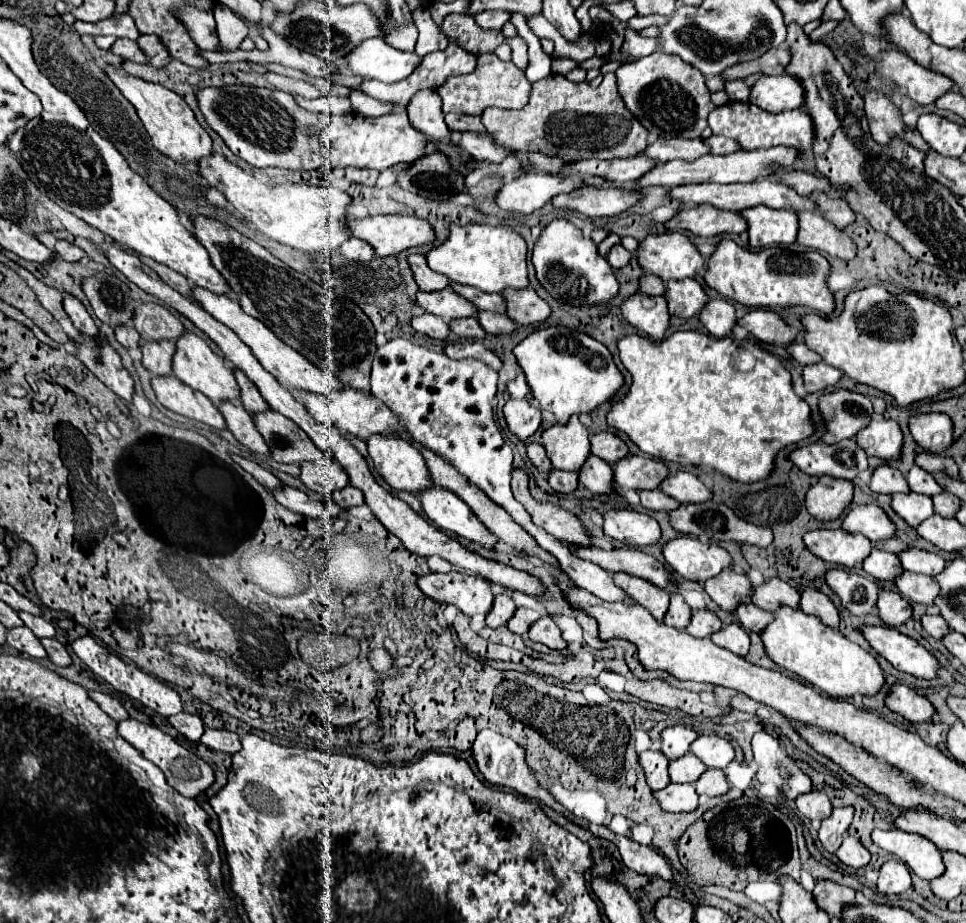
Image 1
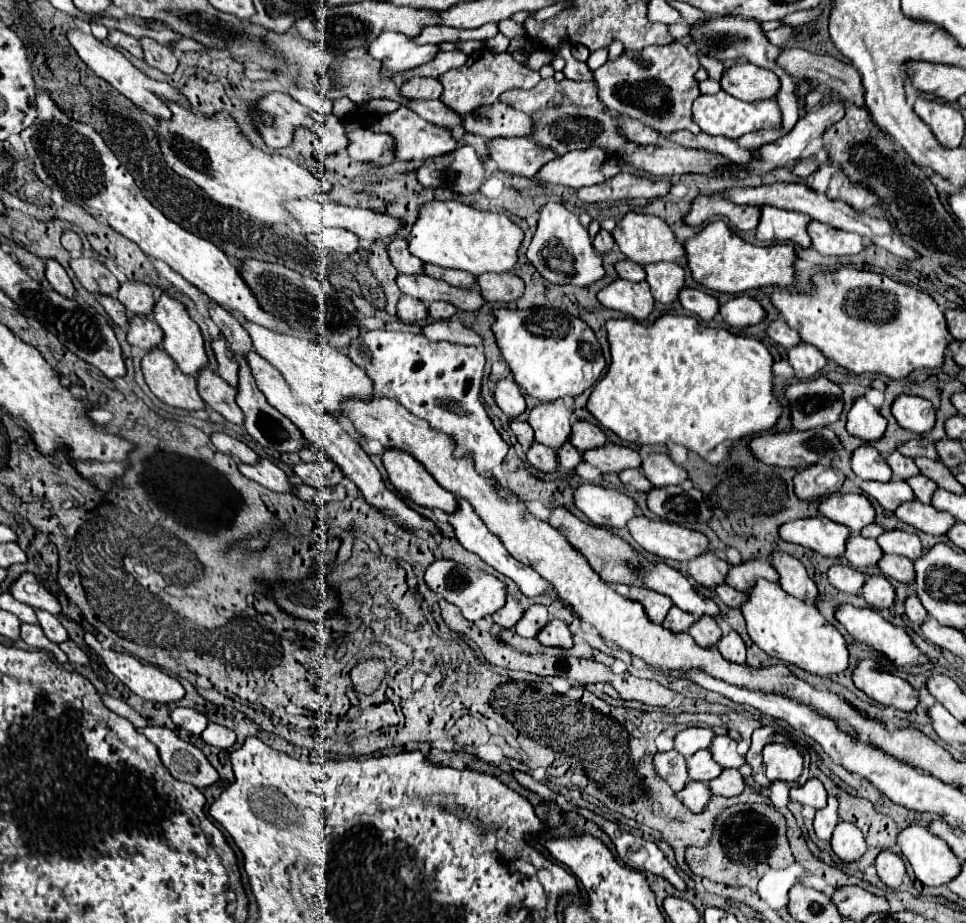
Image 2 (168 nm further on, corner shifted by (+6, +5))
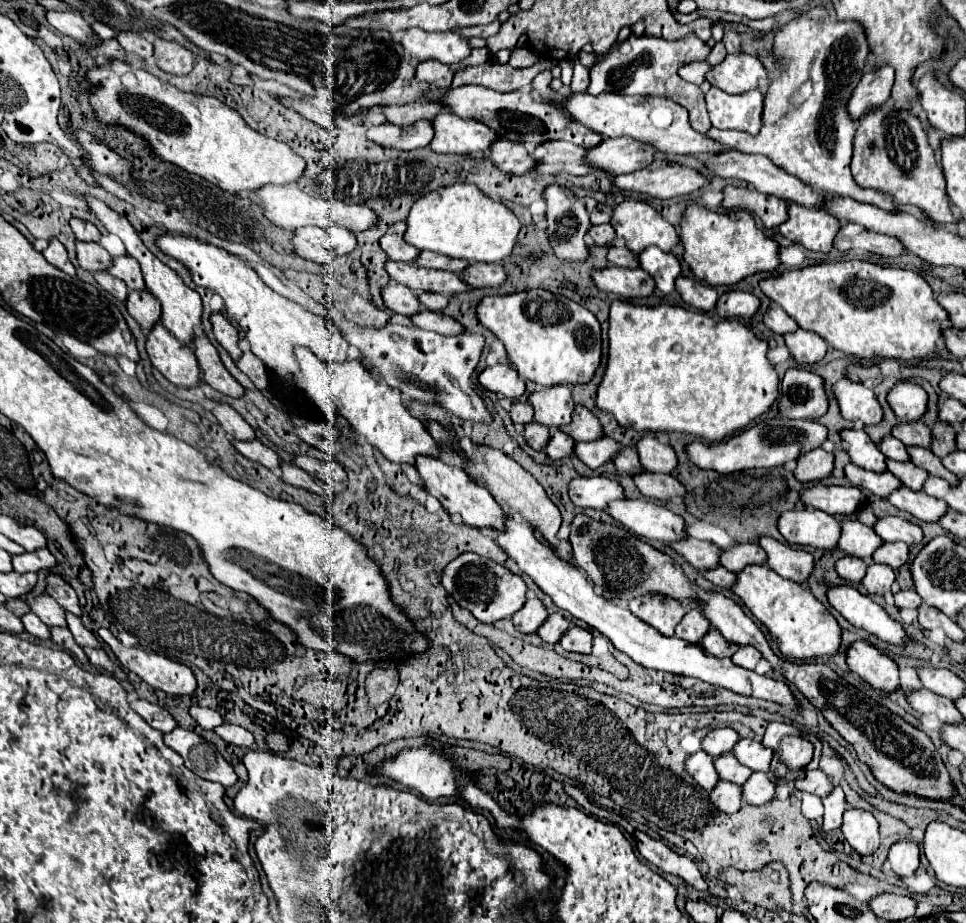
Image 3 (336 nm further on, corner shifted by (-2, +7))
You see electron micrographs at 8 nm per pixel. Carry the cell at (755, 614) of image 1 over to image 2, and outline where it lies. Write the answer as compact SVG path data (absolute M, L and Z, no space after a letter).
M722 584L722 586L718 586L718 590L714 590L718 596L720 596L720 600L726 604L726 606L730 606L730 608L742 608L742 604L746 602L746 594L744 592L738 592L738 590L734 590L734 588L728 588L726 584Z

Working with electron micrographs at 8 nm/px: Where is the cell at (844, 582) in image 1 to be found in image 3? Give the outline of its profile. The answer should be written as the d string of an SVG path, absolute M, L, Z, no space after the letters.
M844 556L836 562L838 576L844 578L846 582L852 582L852 584L862 582L862 578L866 576L866 568L868 568L868 564L862 558L854 558L854 556Z

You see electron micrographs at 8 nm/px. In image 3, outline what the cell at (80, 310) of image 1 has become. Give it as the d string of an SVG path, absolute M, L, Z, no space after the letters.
M50 240L48 248L44 250L44 256L46 256L46 260L48 260L50 264L54 264L56 268L64 270L64 272L66 272L66 274L70 274L70 276L76 276L74 266L72 266L72 262L68 260L66 248L64 248L64 246L62 246L58 240Z

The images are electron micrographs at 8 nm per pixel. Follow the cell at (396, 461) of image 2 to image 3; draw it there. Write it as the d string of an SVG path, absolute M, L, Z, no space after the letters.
M418 456L416 458L416 470L420 472L424 480L424 488L440 500L440 504L450 512L450 514L460 514L464 524L470 524L472 528L494 528L494 530L504 530L506 522L506 512L504 508L494 500L494 496L488 492L486 486L476 484L468 472L462 468L450 466L442 462L440 458L432 456Z

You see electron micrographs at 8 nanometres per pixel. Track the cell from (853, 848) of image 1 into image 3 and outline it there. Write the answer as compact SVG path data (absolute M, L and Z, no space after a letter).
M848 808L844 812L842 832L848 840L848 844L858 854L872 854L880 846L880 834L878 834L878 820L868 810Z

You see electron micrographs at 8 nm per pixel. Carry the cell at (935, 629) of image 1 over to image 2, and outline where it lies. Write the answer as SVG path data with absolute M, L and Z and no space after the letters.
M910 594L908 600L906 600L906 616L910 618L910 622L916 622L916 624L922 624L922 620L926 620L926 608L922 606L920 598L916 594Z

